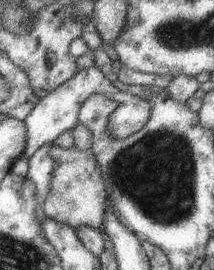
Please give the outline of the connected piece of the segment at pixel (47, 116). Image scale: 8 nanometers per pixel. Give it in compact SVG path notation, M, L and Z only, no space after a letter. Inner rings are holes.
M95 67L77 70L73 77L66 79L57 87L54 87L47 95L44 95L29 112L29 115L22 121L23 130L26 134L22 155L29 159L36 149L44 143L53 141L59 133L69 131L75 127L78 121L78 109L81 103L91 94L101 94L115 101L115 87L109 80Z

